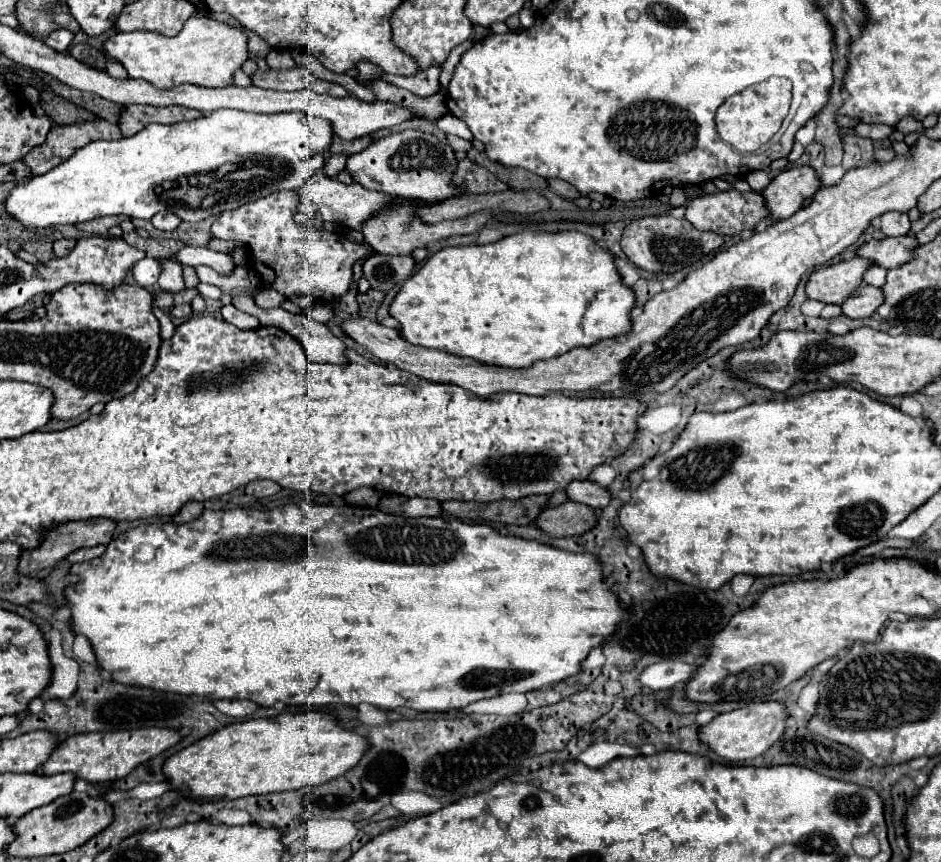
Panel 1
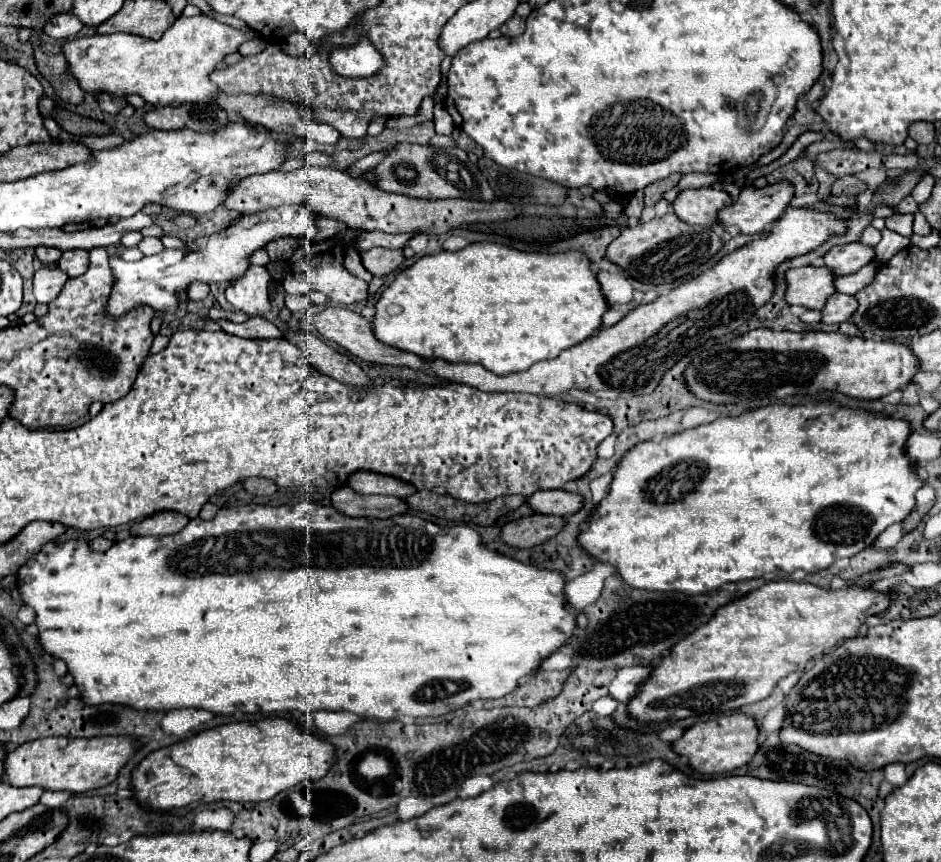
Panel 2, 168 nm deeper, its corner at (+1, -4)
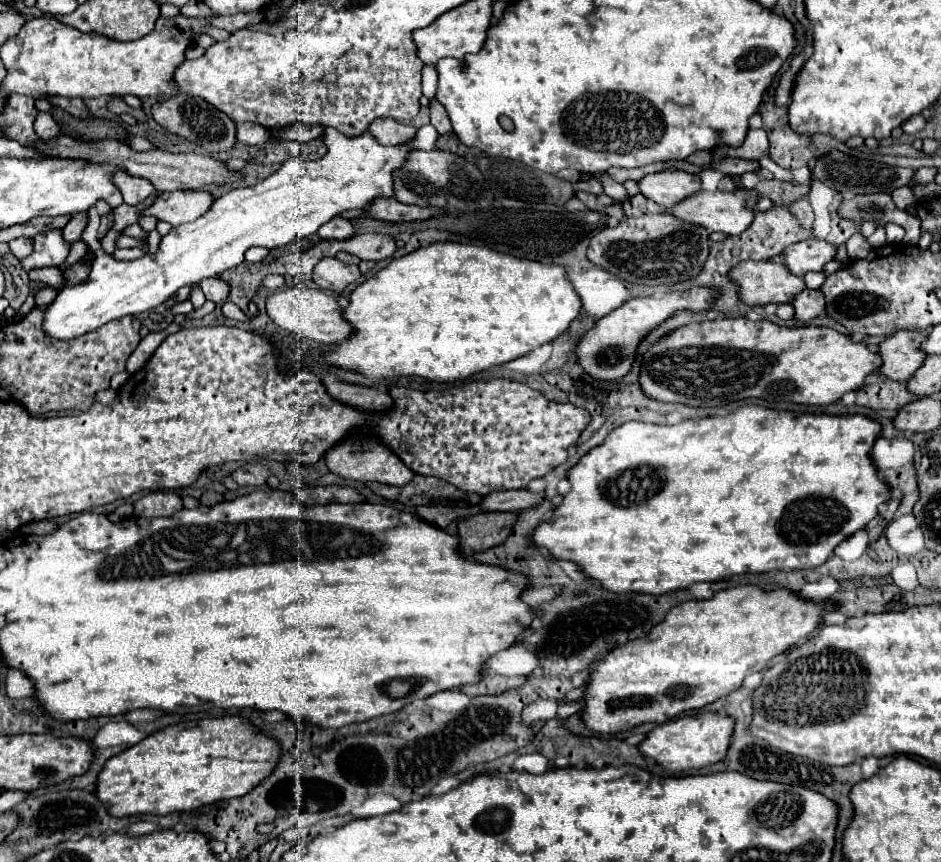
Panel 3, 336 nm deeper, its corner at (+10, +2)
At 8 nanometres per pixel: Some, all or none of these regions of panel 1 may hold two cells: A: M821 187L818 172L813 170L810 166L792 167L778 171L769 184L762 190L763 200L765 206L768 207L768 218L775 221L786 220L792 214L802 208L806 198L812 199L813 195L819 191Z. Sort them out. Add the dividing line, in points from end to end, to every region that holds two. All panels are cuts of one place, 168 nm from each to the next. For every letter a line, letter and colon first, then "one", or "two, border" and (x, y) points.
A: one

